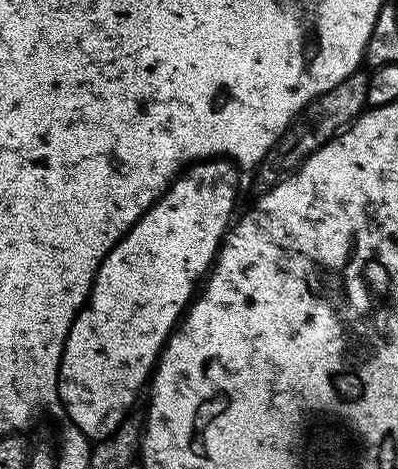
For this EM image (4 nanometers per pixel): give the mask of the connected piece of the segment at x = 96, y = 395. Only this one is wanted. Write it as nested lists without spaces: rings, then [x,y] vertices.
[[[225,158],[200,160],[189,165],[174,177],[173,184],[102,259],[90,297],[70,327],[58,371],[57,395],[60,404],[62,400],[70,415],[69,423],[79,428],[91,441],[103,440],[121,421],[127,419],[126,409],[133,406],[138,391],[147,387],[170,333],[178,327],[192,297],[211,271],[218,258],[218,249],[235,219],[234,199],[238,192],[234,187],[238,184],[238,175],[239,169]]]

